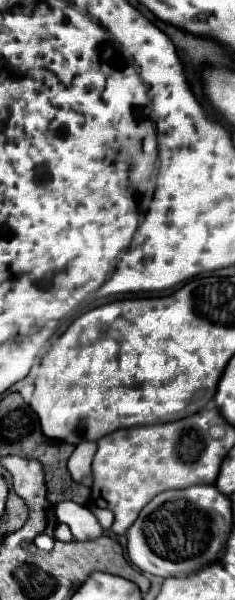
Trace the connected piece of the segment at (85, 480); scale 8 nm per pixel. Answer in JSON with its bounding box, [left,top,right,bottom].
[68,442,96,486]

